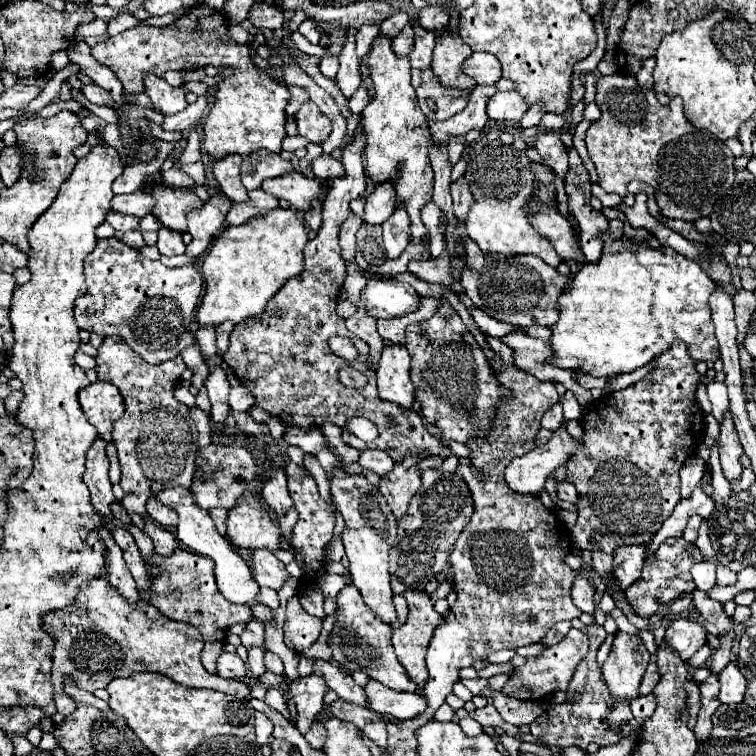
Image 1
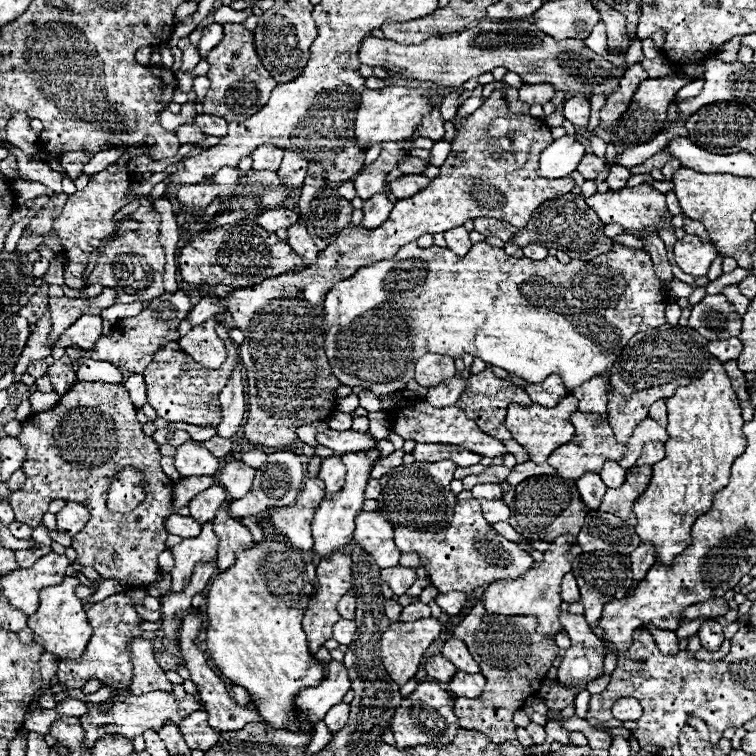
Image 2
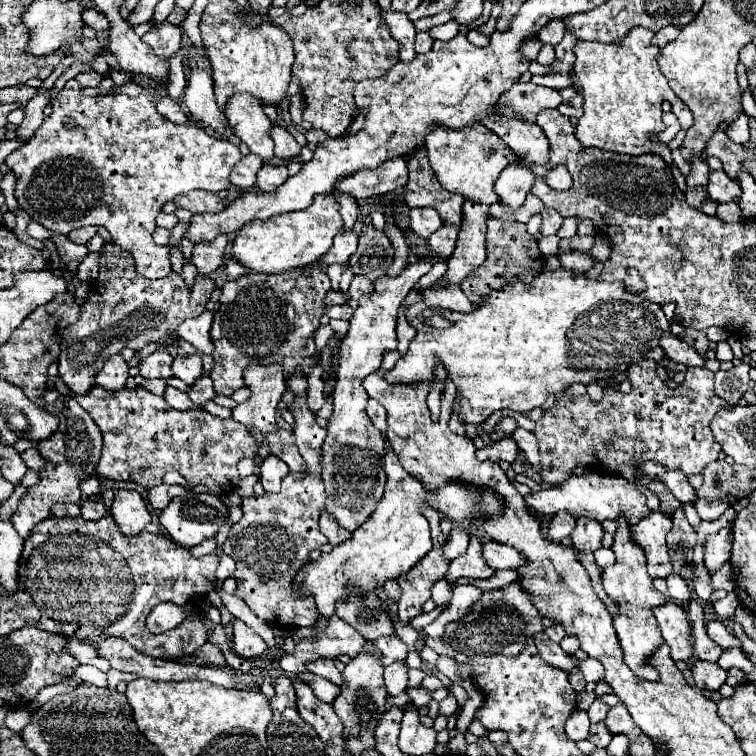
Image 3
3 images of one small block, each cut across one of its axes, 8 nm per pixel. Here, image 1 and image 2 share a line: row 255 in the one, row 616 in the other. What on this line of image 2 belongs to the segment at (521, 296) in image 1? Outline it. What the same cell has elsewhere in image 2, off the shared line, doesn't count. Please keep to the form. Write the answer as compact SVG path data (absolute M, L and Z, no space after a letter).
M480 602L454 628L452 636L460 638L470 648L472 658L480 664L480 670L486 676L484 692L476 700L458 702L460 726L466 730L478 730L496 744L516 740L512 714L514 710L524 706L524 700L528 696L540 690L542 680L546 678L554 658L558 656L558 646L554 644L554 638L544 638L536 634L536 620L532 618L516 616L512 620L504 620L504 616L486 614Z

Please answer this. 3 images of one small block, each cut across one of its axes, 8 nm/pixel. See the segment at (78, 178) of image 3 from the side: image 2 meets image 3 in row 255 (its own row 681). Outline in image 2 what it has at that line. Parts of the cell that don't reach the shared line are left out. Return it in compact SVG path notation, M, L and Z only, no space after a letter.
M136 638L128 644L128 654L134 666L134 674L128 690L134 696L144 696L154 690L168 690L168 692L172 690L172 682L168 682L164 670L154 660L152 646L154 646L152 640L144 640L144 638Z

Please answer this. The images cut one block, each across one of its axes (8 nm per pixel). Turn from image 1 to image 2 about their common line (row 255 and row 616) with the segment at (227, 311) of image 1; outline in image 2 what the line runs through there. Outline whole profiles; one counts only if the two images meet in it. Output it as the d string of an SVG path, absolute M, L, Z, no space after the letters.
M270 536L268 540L248 548L248 552L240 552L240 556L236 556L236 564L228 568L228 572L216 574L216 578L208 586L208 598L206 598L208 654L212 656L214 664L220 668L222 676L226 676L232 684L248 690L264 724L276 730L280 728L290 732L314 730L312 722L302 720L298 716L294 704L300 690L318 686L324 680L324 666L310 654L306 634L302 630L302 616L306 612L312 594L314 588L306 576L300 552L288 548L278 536Z

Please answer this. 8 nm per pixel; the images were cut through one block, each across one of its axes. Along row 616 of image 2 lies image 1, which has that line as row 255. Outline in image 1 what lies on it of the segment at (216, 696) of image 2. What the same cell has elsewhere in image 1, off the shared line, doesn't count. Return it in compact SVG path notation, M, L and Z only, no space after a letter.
M216 194L200 210L188 214L188 232L192 234L192 242L186 246L186 256L198 258L208 250L212 238L224 226L230 204L232 202L224 198L224 194Z

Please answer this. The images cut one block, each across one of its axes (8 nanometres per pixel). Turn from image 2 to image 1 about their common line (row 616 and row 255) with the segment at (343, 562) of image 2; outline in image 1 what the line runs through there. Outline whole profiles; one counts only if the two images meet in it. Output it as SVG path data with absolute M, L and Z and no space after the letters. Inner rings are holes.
M364 126L356 130L356 134L350 138L342 164L344 164L344 176L336 178L328 198L324 200L324 212L322 212L322 226L314 240L310 240L304 248L304 272L290 278L270 300L266 312L262 312L260 318L252 316L248 320L242 320L234 326L230 334L230 346L222 354L224 362L234 370L234 374L240 378L240 382L252 392L256 398L256 406L268 410L272 416L276 416L282 424L324 424L334 422L338 424L342 432L342 440L350 446L356 446L358 450L366 448L380 448L390 450L392 460L400 462L406 452L428 452L430 456L444 454L450 456L450 450L444 448L434 436L428 434L428 430L422 426L422 420L418 412L414 410L402 410L396 408L396 404L382 402L376 394L376 374L366 368L364 360L368 360L368 344L364 340L352 336L352 332L346 332L344 320L336 314L336 302L342 290L344 282L344 260L340 254L338 234L342 220L348 218L350 200L362 198L366 194L366 174L364 174L364 148L366 148L366 132ZM332 334L348 336L354 340L358 348L358 358L352 362L346 362L344 358L338 358L328 348L328 338ZM342 366L354 366L364 372L368 378L368 386L364 390L360 388L346 388L338 380L338 370ZM360 416L378 426L378 438L374 442L362 442L354 434L346 430L346 424L350 418Z

